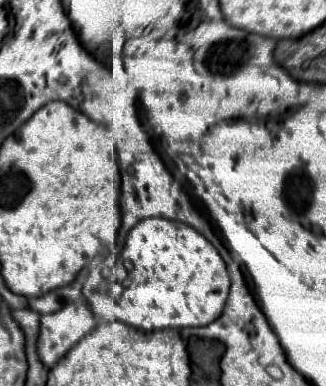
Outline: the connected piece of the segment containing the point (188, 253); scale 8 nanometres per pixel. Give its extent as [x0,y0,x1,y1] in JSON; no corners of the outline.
[81,219,229,331]

